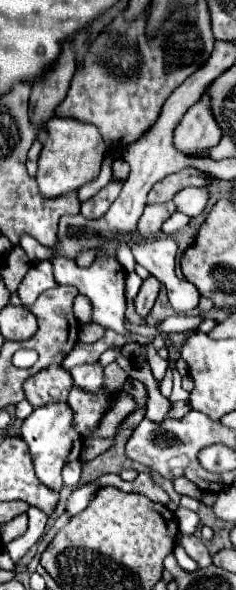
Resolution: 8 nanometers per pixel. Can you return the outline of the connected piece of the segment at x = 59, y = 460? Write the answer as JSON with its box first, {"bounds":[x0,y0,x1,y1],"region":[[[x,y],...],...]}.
{"bounds":[20,402,82,492],"region":[[[56,402],[56,404],[36,408],[22,422],[20,436],[30,448],[30,456],[32,456],[38,480],[42,484],[46,484],[52,492],[60,492],[62,490],[60,472],[62,472],[64,464],[72,462],[72,460],[78,460],[80,452],[82,452],[82,436],[78,436],[78,432],[74,432],[74,428],[72,428],[72,410],[70,410],[70,406],[66,402]]]}

